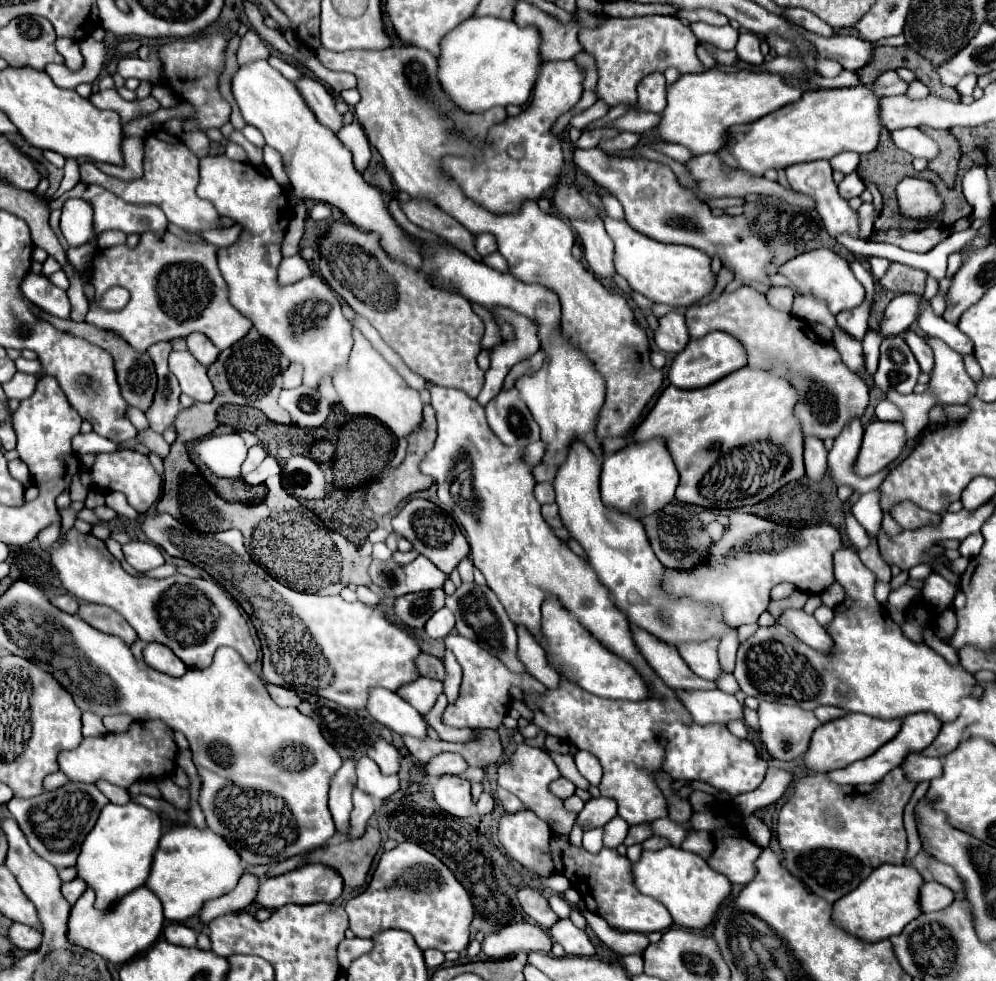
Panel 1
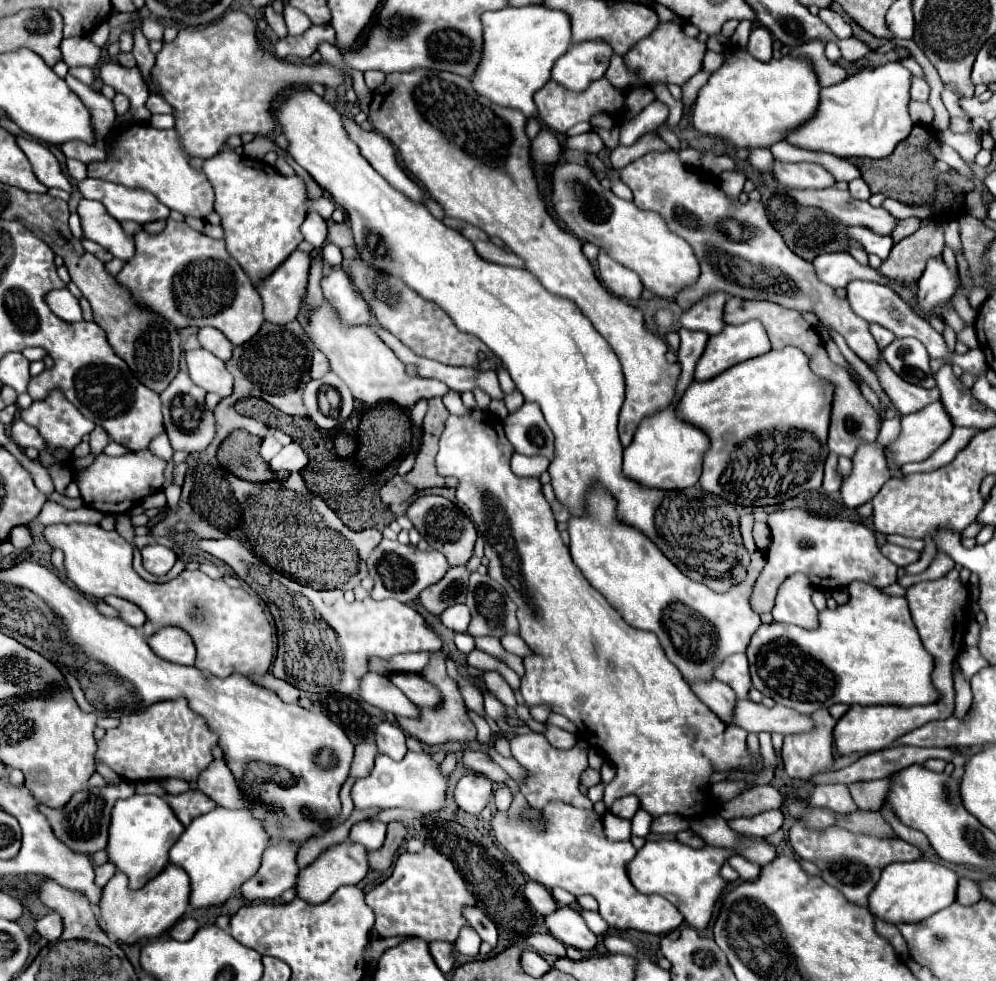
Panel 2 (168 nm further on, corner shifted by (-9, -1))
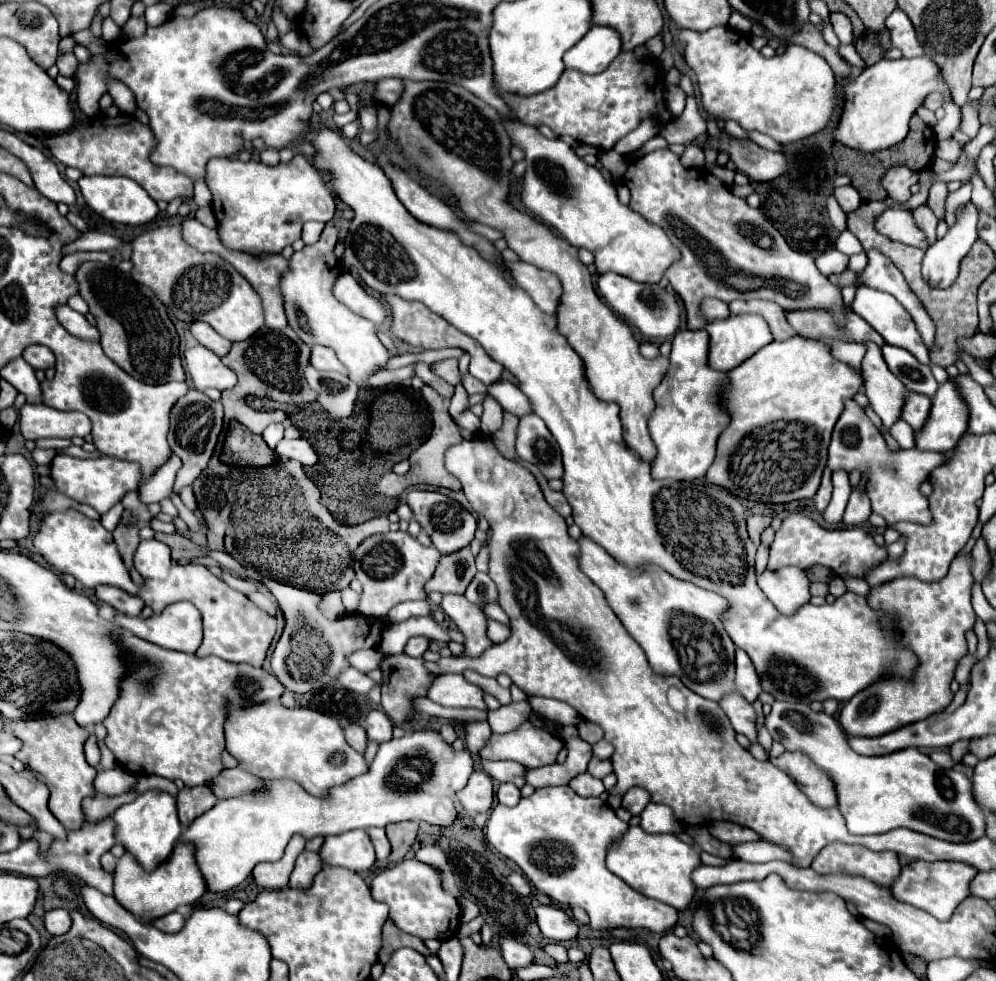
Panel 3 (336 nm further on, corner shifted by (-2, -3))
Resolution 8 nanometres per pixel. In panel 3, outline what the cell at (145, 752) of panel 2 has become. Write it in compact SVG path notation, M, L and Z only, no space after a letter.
M123 631L123 647L127 649L127 663L131 671L121 683L121 695L119 701L111 707L111 713L107 715L107 723L103 721L107 729L105 745L115 755L117 763L131 773L137 775L159 775L165 779L181 779L187 787L205 785L209 779L219 775L223 769L221 765L221 753L225 751L225 739L223 739L223 721L225 721L225 703L231 701L233 705L245 707L255 705L263 701L277 701L285 687L275 679L275 675L267 673L265 669L255 669L251 665L237 665L227 663L219 657L195 657L195 655L183 655L179 651L167 651L161 647L155 647L127 631Z

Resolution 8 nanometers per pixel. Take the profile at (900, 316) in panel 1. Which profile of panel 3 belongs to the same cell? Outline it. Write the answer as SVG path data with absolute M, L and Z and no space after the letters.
M967 203L963 215L957 219L957 223L947 231L947 235L943 239L937 239L935 245L931 245L927 251L925 251L925 257L923 257L923 279L931 285L931 287L937 287L937 289L947 289L955 283L957 275L959 275L959 263L961 259L969 253L971 245L975 243L977 239L977 209L973 203Z

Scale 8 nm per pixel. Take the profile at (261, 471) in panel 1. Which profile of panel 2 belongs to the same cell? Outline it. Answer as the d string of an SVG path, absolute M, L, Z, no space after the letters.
M290 443L270 461L270 467L272 471L300 471L308 465L308 461L308 453L298 443Z

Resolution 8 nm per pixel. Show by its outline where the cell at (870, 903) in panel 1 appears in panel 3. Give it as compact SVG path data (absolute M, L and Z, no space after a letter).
M911 861L909 865L905 865L901 869L901 873L897 875L897 879L891 885L891 895L897 901L909 903L917 909L923 909L927 913L931 913L933 917L947 921L955 907L969 897L969 881L977 875L977 871L973 867L967 867L965 863L927 863L927 861Z

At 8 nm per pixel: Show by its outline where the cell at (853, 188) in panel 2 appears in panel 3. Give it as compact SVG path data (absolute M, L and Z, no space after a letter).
M847 185L847 187L837 187L833 195L835 195L835 199L839 201L839 205L841 205L841 209L843 209L845 213L857 211L859 205L861 205L861 195L859 195L859 191L857 191L855 187L851 187L851 185Z

